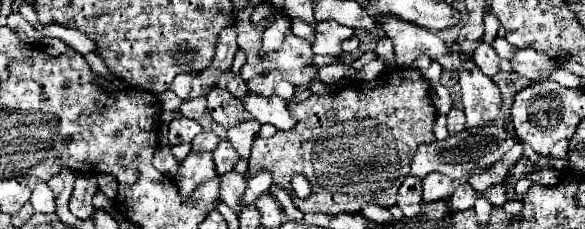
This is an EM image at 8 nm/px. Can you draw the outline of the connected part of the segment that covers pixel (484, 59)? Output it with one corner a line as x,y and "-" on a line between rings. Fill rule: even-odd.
481,42
477,46
477,52
473,52
473,62
479,66
481,72
485,72
485,76
493,78
495,74
499,74
499,54
493,50
491,44

